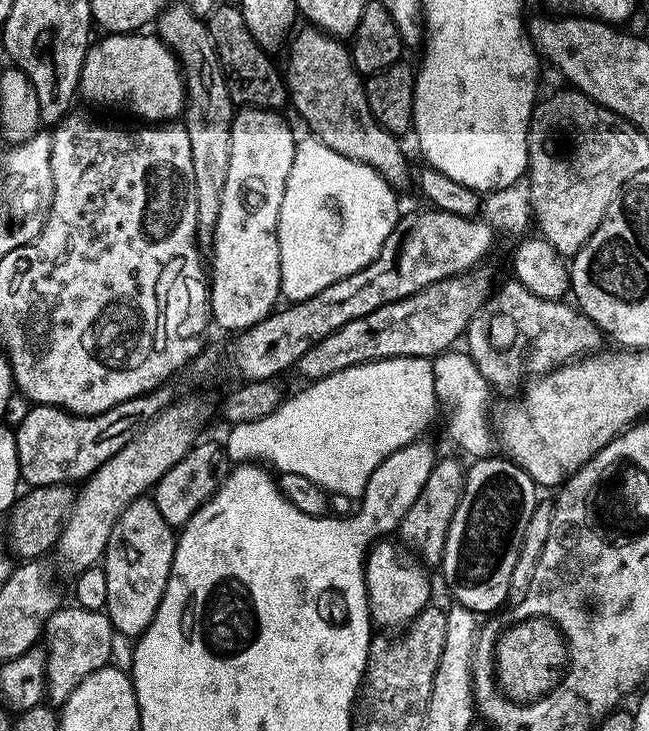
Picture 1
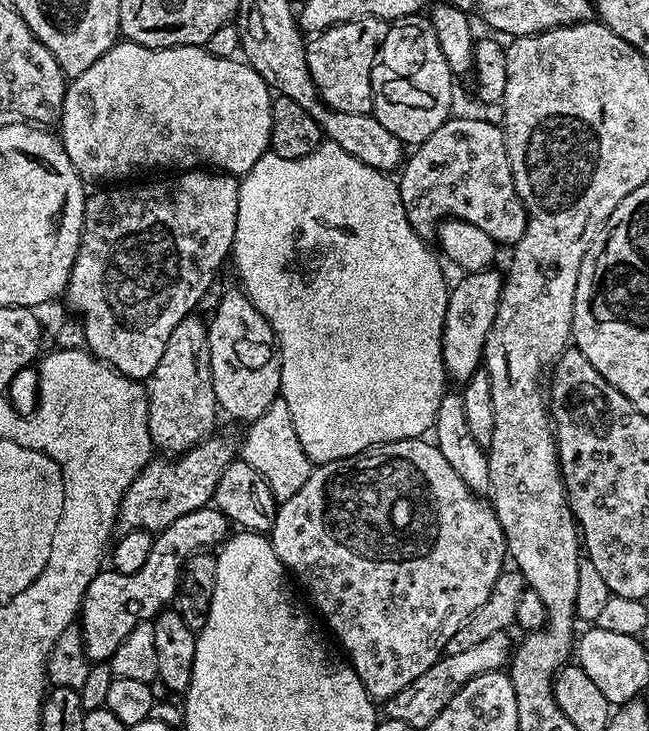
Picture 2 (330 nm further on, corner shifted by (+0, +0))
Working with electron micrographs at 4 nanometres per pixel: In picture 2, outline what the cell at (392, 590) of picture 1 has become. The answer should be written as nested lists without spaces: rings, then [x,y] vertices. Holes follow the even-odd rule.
[[[428,438],[376,444],[353,456],[315,465],[306,484],[277,507],[270,539],[285,569],[308,587],[308,592],[316,603],[315,611],[318,616],[320,611],[319,619],[327,625],[330,632],[332,627],[331,635],[340,639],[340,644],[344,647],[343,655],[358,674],[368,695],[376,702],[389,700],[391,696],[398,694],[398,690],[410,686],[414,678],[426,674],[426,670],[430,670],[430,666],[440,660],[444,655],[446,642],[450,642],[450,638],[458,634],[458,626],[462,626],[462,622],[466,622],[466,618],[470,618],[470,614],[474,614],[474,610],[478,610],[478,606],[482,606],[482,602],[490,598],[490,590],[494,590],[494,582],[498,582],[501,572],[505,571],[504,560],[508,556],[508,541],[504,539],[504,531],[491,503],[483,495],[468,489],[466,482],[458,478],[454,466],[450,466],[450,462],[442,458],[442,450],[438,450]]]

